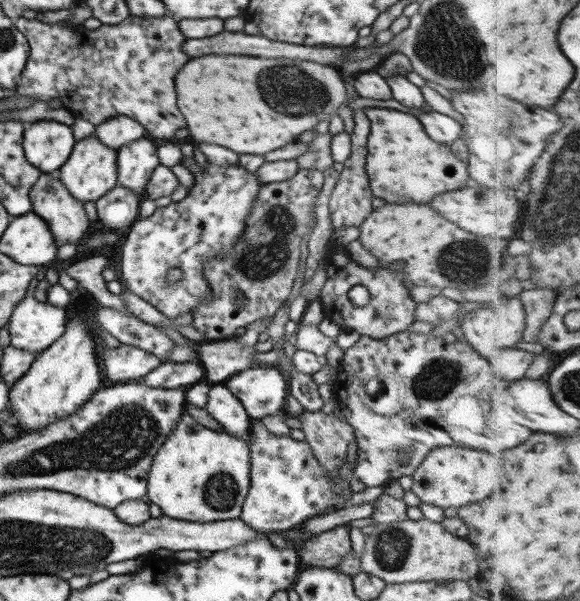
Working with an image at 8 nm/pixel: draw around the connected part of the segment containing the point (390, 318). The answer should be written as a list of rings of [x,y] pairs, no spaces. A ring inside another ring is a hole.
[[[332,243],[322,260],[326,271],[326,280],[320,290],[318,300],[321,302],[324,319],[344,330],[354,330],[362,336],[382,339],[406,331],[414,322],[415,303],[411,300],[409,290],[400,284],[392,270],[366,270],[352,261],[344,246]],[[355,284],[366,288],[368,304],[357,308],[347,298],[347,292]]]

